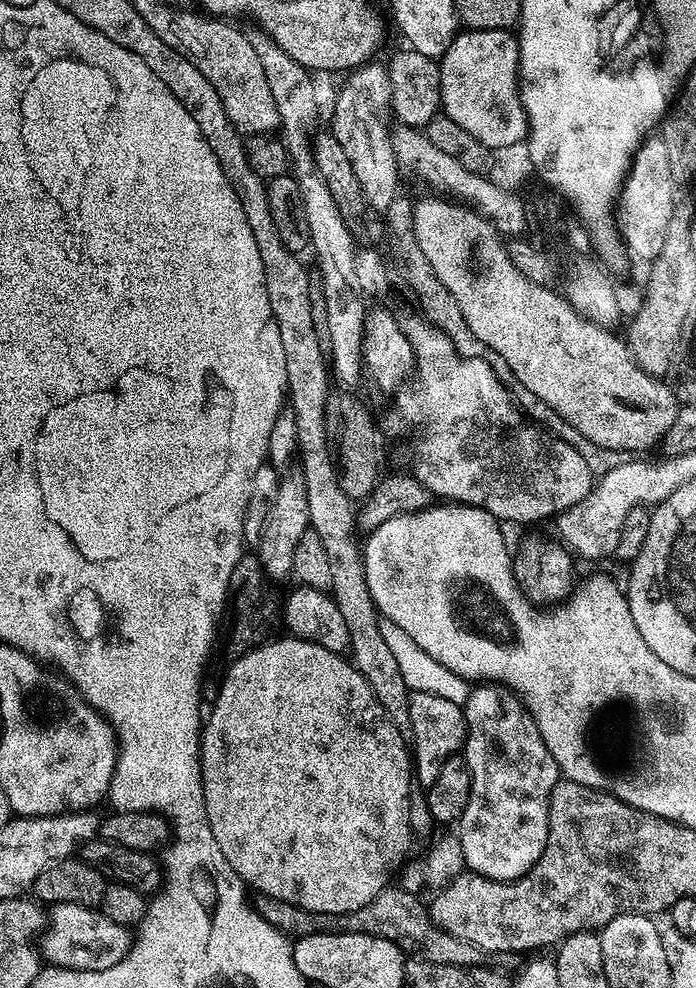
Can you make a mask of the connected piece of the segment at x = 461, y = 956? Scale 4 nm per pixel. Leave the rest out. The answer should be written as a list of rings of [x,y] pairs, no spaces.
[[[389,886],[379,892],[370,902],[366,902],[366,906],[358,906],[358,910],[350,910],[346,914],[322,914],[302,910],[290,902],[282,902],[278,898],[270,898],[263,894],[255,897],[254,907],[260,913],[261,918],[270,922],[270,926],[274,926],[289,938],[299,938],[319,932],[370,934],[386,938],[397,944],[409,957],[419,958],[431,964],[453,964],[455,968],[465,970],[475,965],[483,965],[486,953],[470,942],[462,942],[462,938],[454,938],[454,934],[443,932],[433,922],[425,901],[423,904],[420,899],[417,893],[407,892],[398,886]]]

